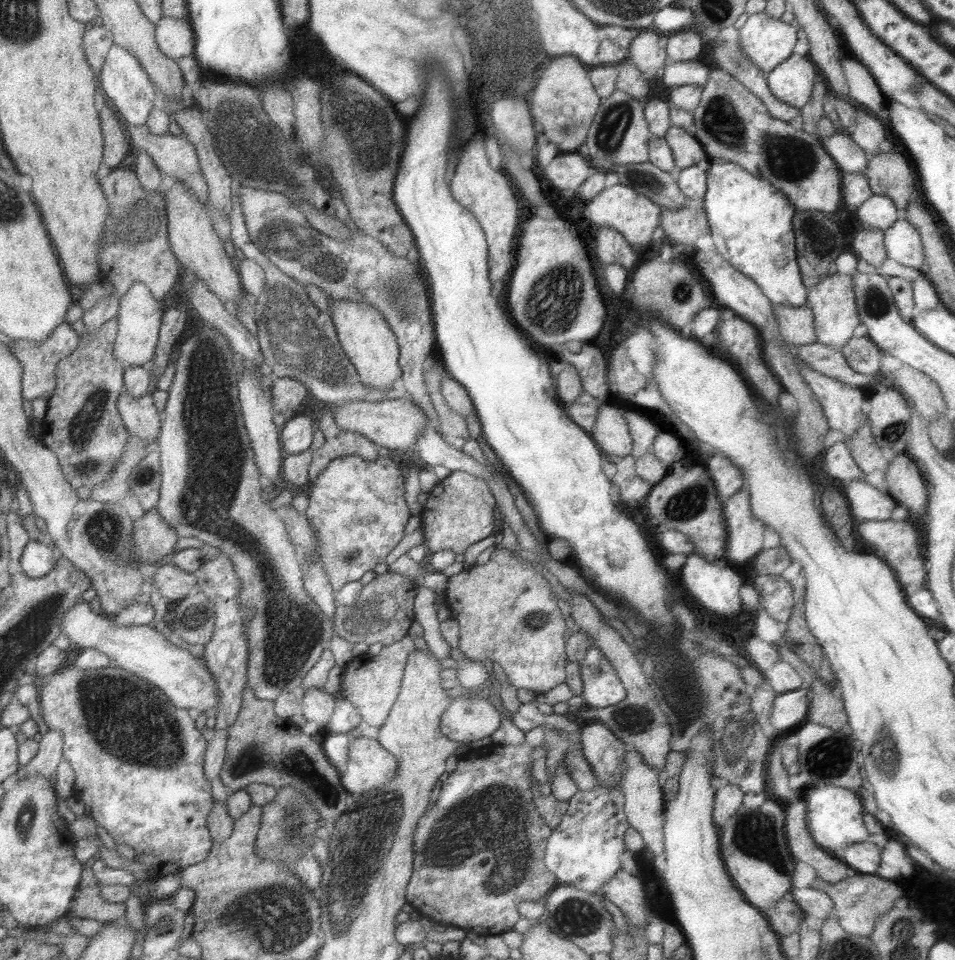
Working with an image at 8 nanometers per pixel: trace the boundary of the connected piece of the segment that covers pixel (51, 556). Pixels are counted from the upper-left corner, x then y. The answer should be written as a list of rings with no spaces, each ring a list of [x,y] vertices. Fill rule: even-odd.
[[[29,540],[23,554],[21,554],[21,568],[23,574],[29,578],[41,578],[51,572],[57,564],[57,556],[47,542],[33,542]]]

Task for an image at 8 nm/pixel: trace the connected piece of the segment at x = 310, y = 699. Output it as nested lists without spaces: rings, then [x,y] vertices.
[[[311,688],[303,696],[299,696],[299,702],[301,702],[301,710],[307,722],[315,722],[319,730],[325,730],[329,726],[329,720],[337,706],[335,696],[319,688]]]

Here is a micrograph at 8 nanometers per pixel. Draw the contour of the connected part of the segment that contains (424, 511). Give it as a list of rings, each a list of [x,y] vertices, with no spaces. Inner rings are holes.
[[[451,472],[429,492],[427,502],[421,504],[421,532],[425,532],[425,546],[429,548],[429,554],[441,550],[463,554],[469,546],[487,538],[495,526],[495,508],[495,496],[489,492],[485,480],[467,472]]]

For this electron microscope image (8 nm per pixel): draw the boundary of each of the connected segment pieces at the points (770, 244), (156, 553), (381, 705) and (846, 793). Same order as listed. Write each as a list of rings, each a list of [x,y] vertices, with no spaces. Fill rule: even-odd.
[[[709,160],[705,164],[707,170],[707,192],[703,196],[703,212],[707,214],[707,222],[709,222],[709,234],[715,242],[717,252],[741,274],[749,276],[767,296],[767,300],[775,304],[785,304],[785,306],[803,306],[807,302],[807,294],[809,290],[803,286],[803,278],[801,278],[801,270],[797,264],[797,250],[795,250],[795,232],[793,232],[793,214],[795,208],[789,202],[789,198],[775,188],[769,180],[765,178],[757,178],[753,174],[749,174],[747,170],[743,170],[739,164],[735,162],[727,162],[727,160]],[[779,256],[785,256],[787,264],[785,266],[775,266],[775,262],[779,260]]]
[[[157,510],[145,512],[133,524],[135,558],[139,564],[155,564],[167,554],[173,554],[179,534],[159,516]]]
[[[403,636],[401,640],[397,640],[397,644],[383,646],[381,652],[375,654],[375,656],[363,654],[363,656],[347,660],[339,692],[343,694],[345,700],[349,700],[357,708],[363,722],[367,722],[367,724],[371,724],[375,728],[385,724],[387,714],[389,714],[393,702],[397,700],[401,680],[403,680],[403,672],[405,672],[405,664],[407,664],[407,656],[411,652],[415,652],[413,640],[409,636],[407,638]]]
[[[815,786],[809,788],[807,794],[801,796],[801,800],[807,804],[807,828],[813,836],[813,842],[833,854],[839,862],[843,862],[841,852],[845,852],[847,846],[867,842],[869,834],[865,830],[863,822],[863,802],[855,790],[847,790],[841,786]]]

